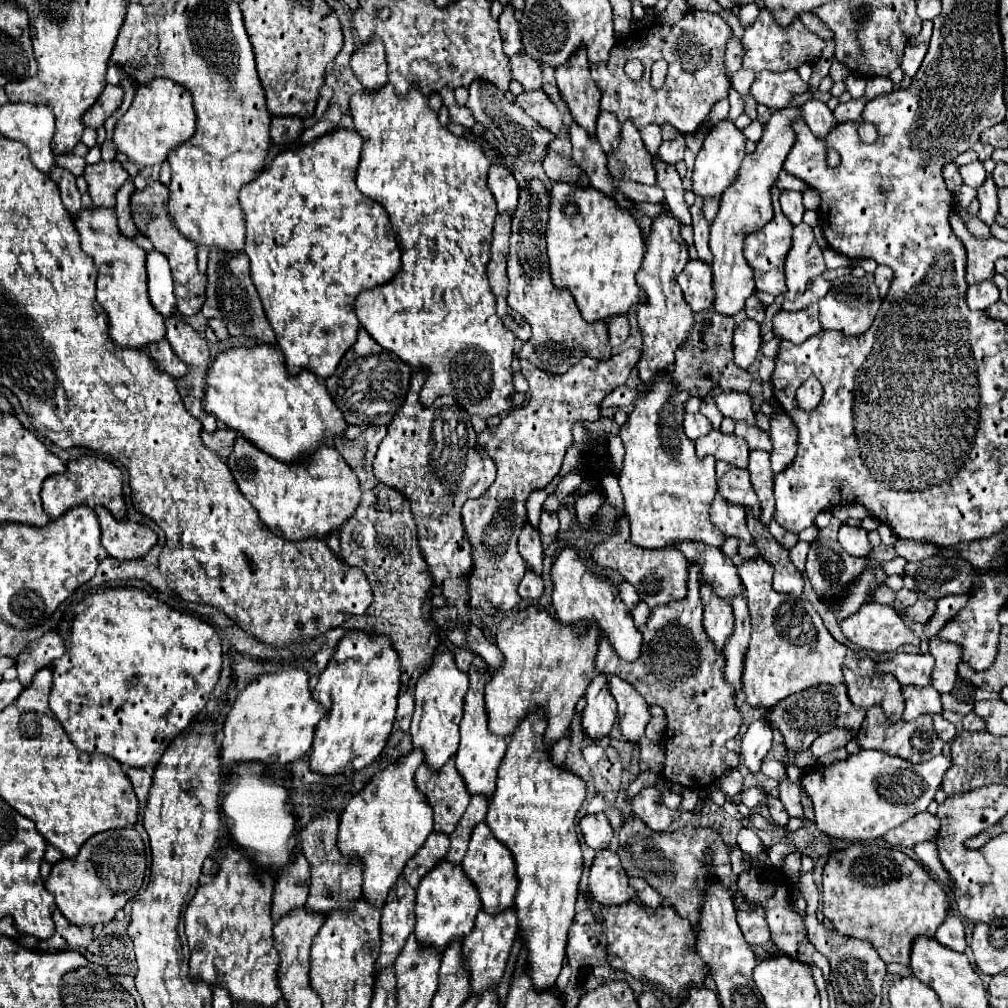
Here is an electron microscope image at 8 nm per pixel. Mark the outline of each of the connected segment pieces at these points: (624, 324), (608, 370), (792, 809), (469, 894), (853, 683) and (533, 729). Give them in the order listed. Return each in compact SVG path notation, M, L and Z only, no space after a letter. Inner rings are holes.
M622 314L622 318L608 318L606 320L608 332L610 332L610 344L616 348L620 346L628 334L630 334L630 326L628 326L628 318Z
M626 348L614 354L610 360L594 360L590 356L584 356L578 364L574 364L566 374L546 374L538 370L534 364L530 364L526 358L520 358L522 374L530 386L528 390L528 402L518 408L510 410L502 422L496 428L488 428L486 432L478 434L478 444L490 454L490 458L496 462L498 468L498 478L496 482L488 488L488 492L476 500L468 500L462 506L462 520L466 534L472 542L472 558L474 558L474 570L470 574L470 606L478 608L484 600L492 602L494 608L510 610L520 602L518 594L518 584L526 572L526 562L522 562L516 546L516 538L520 534L520 528L526 520L526 500L528 494L536 488L546 488L554 476L562 468L564 454L568 446L572 444L572 434L570 428L578 420L598 420L600 418L600 402L606 394L610 394L616 386L626 384L632 364L636 364L640 358L640 352L636 348Z
M784 778L780 780L780 800L784 802L786 810L790 816L804 816L802 814L802 804L800 804L800 798L802 798L802 788L796 786L790 778Z
M448 860L438 862L432 870L426 872L426 876L418 884L418 896L416 896L416 938L426 944L434 946L438 950L446 948L454 938L464 938L472 926L476 912L482 908L478 902L478 886L470 882L462 870L462 866L456 866Z
M850 670L844 672L848 696L860 708L870 708L880 704L892 722L898 722L904 712L904 698L900 692L900 682L894 674L872 674L854 676Z
M542 708L534 710L532 714L526 714L522 722L516 726L514 734L508 740L508 752L504 756L504 762L498 768L496 790L488 802L486 814L486 824L490 826L492 834L510 848L516 862L518 892L514 898L514 910L520 922L520 930L526 936L528 974L538 990L554 986L562 970L562 960L566 956L566 938L574 918L578 882L582 876L582 852L574 818L586 798L584 780L566 766L558 766L552 762L550 748L544 742L544 732L546 732L546 714L542 714Z

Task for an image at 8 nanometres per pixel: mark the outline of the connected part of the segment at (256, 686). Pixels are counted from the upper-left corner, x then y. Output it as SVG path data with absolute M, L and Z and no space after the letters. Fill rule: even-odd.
M294 666L284 672L264 674L238 692L222 728L224 738L220 756L224 770L248 760L286 764L302 758L310 750L316 724L326 714L326 708L314 700L308 682L308 672Z

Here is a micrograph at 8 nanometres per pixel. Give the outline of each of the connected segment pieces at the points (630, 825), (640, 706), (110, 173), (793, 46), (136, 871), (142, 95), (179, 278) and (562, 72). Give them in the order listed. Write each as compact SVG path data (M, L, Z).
M624 816L624 824L618 832L618 856L622 866L630 876L642 876L654 890L658 890L664 898L670 900L670 904L678 910L678 914L686 920L690 920L694 926L698 926L698 916L702 908L702 892L704 892L704 850L712 848L712 858L716 866L718 880L730 888L732 882L738 880L738 876L732 872L730 856L726 852L726 846L722 842L722 834L718 834L712 828L678 828L670 832L654 832L644 826L644 822L638 816Z
M608 676L612 696L618 702L618 718L620 718L620 728L624 738L630 738L638 742L638 738L644 736L644 728L650 722L650 712L648 712L648 702L642 700L642 696L624 680L618 676Z
M118 160L88 164L84 170L90 198L96 208L110 208L116 202L116 192L128 180L128 172Z
M762 8L758 18L750 26L744 28L742 44L744 44L744 68L754 70L754 72L796 70L800 64L806 64L806 62L812 64L826 46L824 38L820 38L816 32L808 30L800 22L800 18L794 18L794 22L790 26L778 26L778 22L774 22L774 16L766 8Z
M134 828L108 830L82 844L74 858L62 858L52 866L46 888L54 894L60 912L76 926L106 924L142 888L146 872L146 852Z
M154 78L136 88L136 96L128 112L114 126L114 144L118 152L126 154L130 162L140 166L154 166L166 160L166 154L188 140L196 130L196 114L190 92L170 78Z
M154 182L146 190L136 190L132 194L132 218L136 222L136 228L148 236L156 250L166 254L172 268L174 278L174 296L176 306L182 316L196 314L204 304L204 288L206 288L206 276L198 272L196 268L196 244L192 244L186 236L178 232L174 226L174 220L168 214L168 188L162 182Z
M580 46L562 66L556 68L556 82L574 116L574 122L594 134L600 112L600 90L590 78L590 64L584 46Z

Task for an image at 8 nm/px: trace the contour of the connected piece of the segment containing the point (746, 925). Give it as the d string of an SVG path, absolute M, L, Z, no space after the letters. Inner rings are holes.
M756 906L754 912L738 914L738 924L748 944L764 944L770 940L770 930L764 918L764 910L760 906Z

